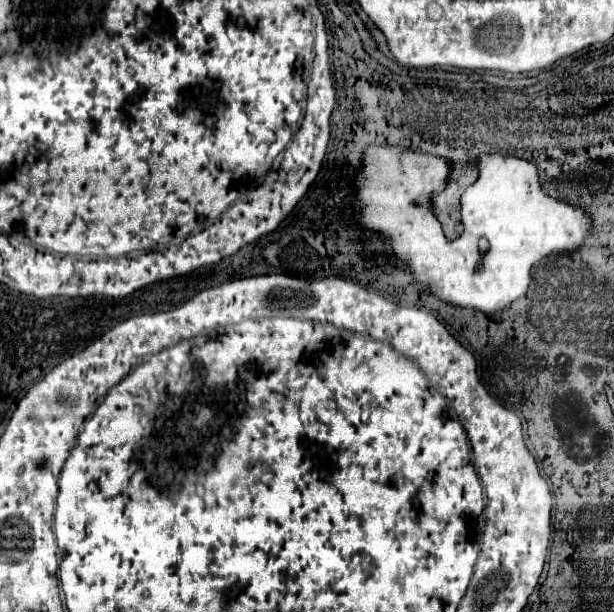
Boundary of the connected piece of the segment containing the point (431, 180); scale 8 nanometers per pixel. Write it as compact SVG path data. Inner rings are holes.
M368 146L362 154L362 164L356 168L354 178L348 184L350 196L346 202L348 210L354 210L354 216L344 218L342 226L350 230L352 224L356 224L356 228L360 228L364 234L388 240L392 246L392 262L400 270L410 272L414 282L420 282L420 286L438 300L454 308L472 308L484 312L486 316L494 316L510 308L518 298L526 296L526 290L530 286L530 270L536 262L548 258L550 254L562 254L562 250L566 250L566 256L574 254L582 246L582 240L586 240L586 236L590 236L594 230L586 208L574 206L560 198L552 198L544 192L540 170L532 160L484 152L474 158L474 168L478 170L478 178L462 196L464 232L456 240L448 240L444 236L440 220L432 210L432 196L440 194L446 188L452 172L452 162L400 146ZM480 238L488 240L488 250L478 248Z

